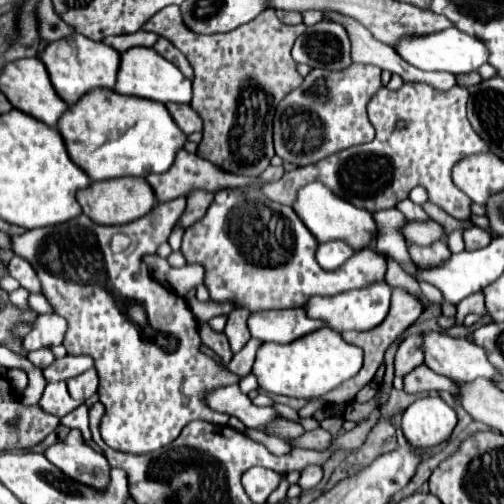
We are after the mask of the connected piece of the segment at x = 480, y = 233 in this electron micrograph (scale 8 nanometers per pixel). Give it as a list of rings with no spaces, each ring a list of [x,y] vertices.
[[[472,226],[468,230],[464,230],[464,242],[466,242],[466,250],[478,250],[488,246],[492,240],[492,236],[484,230],[480,230],[478,226]]]

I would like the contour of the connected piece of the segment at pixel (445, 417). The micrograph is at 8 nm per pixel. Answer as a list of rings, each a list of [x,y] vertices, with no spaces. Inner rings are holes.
[[[426,396],[404,410],[402,432],[412,446],[438,446],[450,438],[456,422],[456,412],[442,396]]]

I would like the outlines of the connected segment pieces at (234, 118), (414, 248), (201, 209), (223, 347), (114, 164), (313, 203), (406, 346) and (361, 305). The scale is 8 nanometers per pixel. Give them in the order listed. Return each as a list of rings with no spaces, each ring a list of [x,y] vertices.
[[[168,6],[156,12],[140,30],[146,32],[156,32],[158,36],[164,36],[170,40],[190,62],[194,68],[194,98],[190,106],[202,116],[204,120],[204,138],[198,144],[198,156],[204,160],[210,160],[212,164],[226,168],[228,172],[234,174],[262,174],[274,156],[274,144],[272,144],[272,122],[274,122],[274,112],[280,100],[296,90],[302,84],[302,76],[296,70],[296,62],[290,56],[294,40],[304,32],[306,24],[296,24],[288,26],[284,24],[278,16],[276,10],[268,8],[260,12],[252,22],[236,28],[234,32],[228,34],[216,34],[216,36],[198,36],[190,32],[180,16],[178,6]]]
[[[408,242],[408,252],[412,256],[412,260],[416,264],[422,264],[422,266],[432,266],[432,264],[438,264],[440,260],[446,260],[450,254],[448,246],[444,242],[436,242],[436,244],[430,244],[430,246],[420,246],[420,244],[412,244]]]
[[[206,190],[190,192],[188,194],[188,206],[186,206],[182,218],[178,220],[178,224],[182,224],[184,228],[192,226],[196,220],[200,220],[206,214],[206,210],[212,204],[212,200],[214,200],[214,194],[212,192],[206,192]]]
[[[206,322],[200,324],[198,332],[200,332],[202,342],[204,342],[208,348],[212,348],[212,350],[222,358],[224,364],[228,364],[228,362],[232,360],[232,352],[230,352],[226,334],[222,334],[222,332],[214,332],[214,330],[210,328],[210,324],[206,324]]]
[[[104,88],[88,92],[78,100],[78,104],[70,106],[60,118],[58,128],[72,162],[90,174],[90,180],[94,182],[124,176],[146,178],[148,174],[164,174],[174,164],[176,152],[186,144],[184,132],[180,132],[164,104],[136,96],[122,96]]]
[[[312,182],[312,184],[304,186],[304,188],[300,188],[292,208],[298,212],[300,220],[304,222],[304,226],[308,226],[308,230],[316,236],[318,242],[346,240],[348,244],[352,244],[352,248],[362,250],[370,242],[372,234],[376,234],[376,224],[374,224],[374,218],[372,218],[372,214],[368,210],[356,208],[354,204],[342,200],[340,196],[332,194],[320,182]]]
[[[414,332],[410,334],[398,348],[396,352],[396,360],[394,360],[394,368],[398,376],[408,374],[412,368],[416,368],[418,364],[424,362],[424,332]]]
[[[378,280],[378,282],[372,282],[370,286],[358,288],[358,290],[348,290],[348,292],[336,294],[336,296],[328,296],[328,298],[312,296],[308,300],[308,304],[304,306],[304,310],[310,318],[326,320],[330,324],[330,328],[336,332],[344,332],[344,330],[364,332],[364,330],[376,328],[390,310],[390,300],[376,300],[376,292],[392,292],[392,288],[386,284],[386,280]]]

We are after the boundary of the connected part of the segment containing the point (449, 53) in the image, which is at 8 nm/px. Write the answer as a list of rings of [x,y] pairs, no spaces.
[[[448,28],[448,30],[442,30],[442,32],[430,34],[430,36],[404,38],[396,46],[396,52],[420,70],[444,70],[444,72],[450,72],[454,76],[478,72],[478,68],[488,62],[486,44],[482,40],[476,40],[476,36],[468,36],[466,32],[460,32],[458,28]]]

